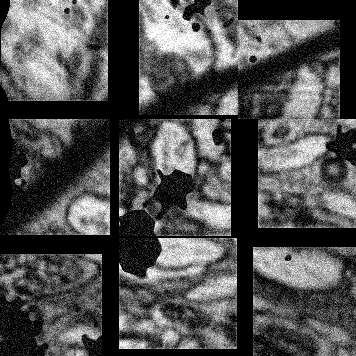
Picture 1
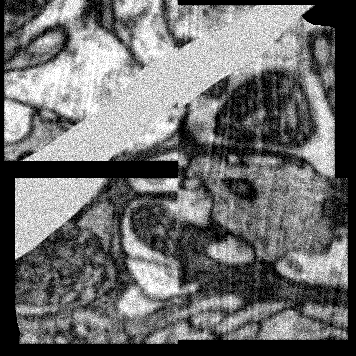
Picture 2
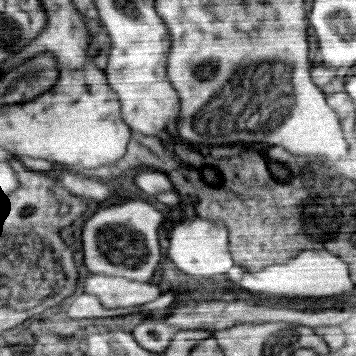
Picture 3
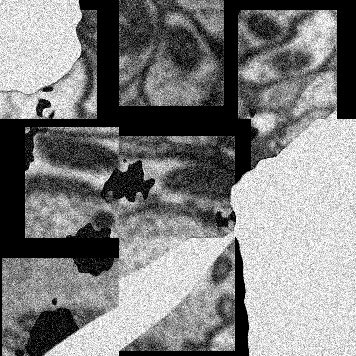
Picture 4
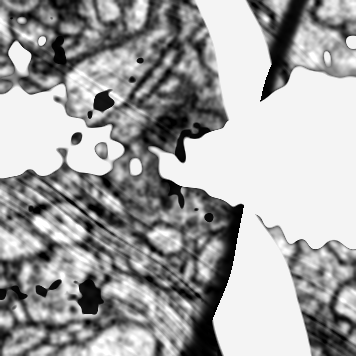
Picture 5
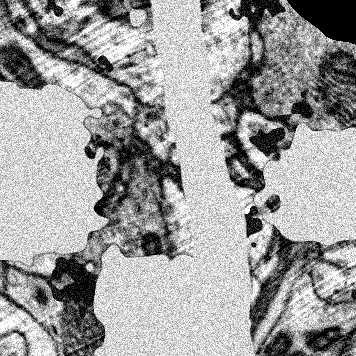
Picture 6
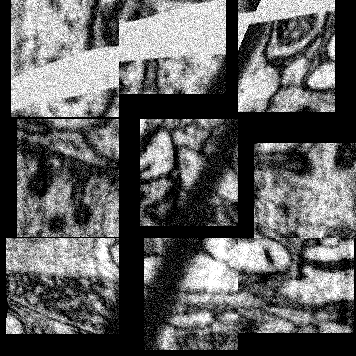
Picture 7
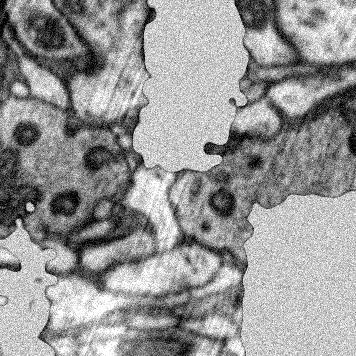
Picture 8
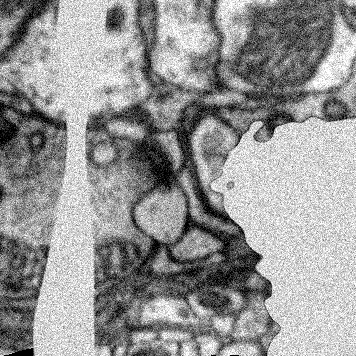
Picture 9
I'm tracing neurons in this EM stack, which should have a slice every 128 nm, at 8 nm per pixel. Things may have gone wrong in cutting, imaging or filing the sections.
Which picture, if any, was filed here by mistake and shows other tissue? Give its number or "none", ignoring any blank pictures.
5

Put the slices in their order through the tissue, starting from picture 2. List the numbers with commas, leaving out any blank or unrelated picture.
2, 3, 6, 9, 1, 7, 8, 4

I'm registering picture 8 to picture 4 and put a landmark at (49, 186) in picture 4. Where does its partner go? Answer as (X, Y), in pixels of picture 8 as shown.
(341, 105)

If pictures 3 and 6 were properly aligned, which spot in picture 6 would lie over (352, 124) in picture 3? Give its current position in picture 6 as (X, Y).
(24, 301)

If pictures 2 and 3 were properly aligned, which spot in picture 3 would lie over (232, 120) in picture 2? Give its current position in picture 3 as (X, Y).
(217, 114)

